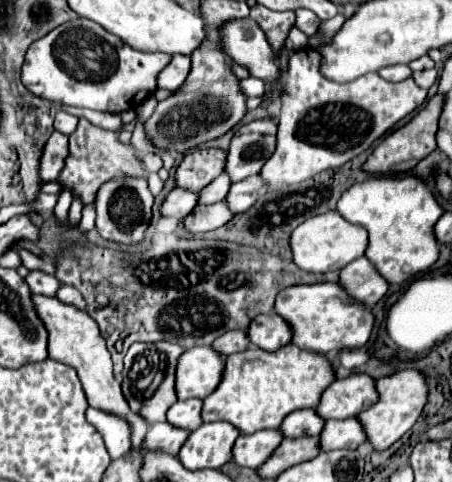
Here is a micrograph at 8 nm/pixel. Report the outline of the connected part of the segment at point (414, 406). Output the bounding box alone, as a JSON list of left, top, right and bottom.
[357,370,429,450]

